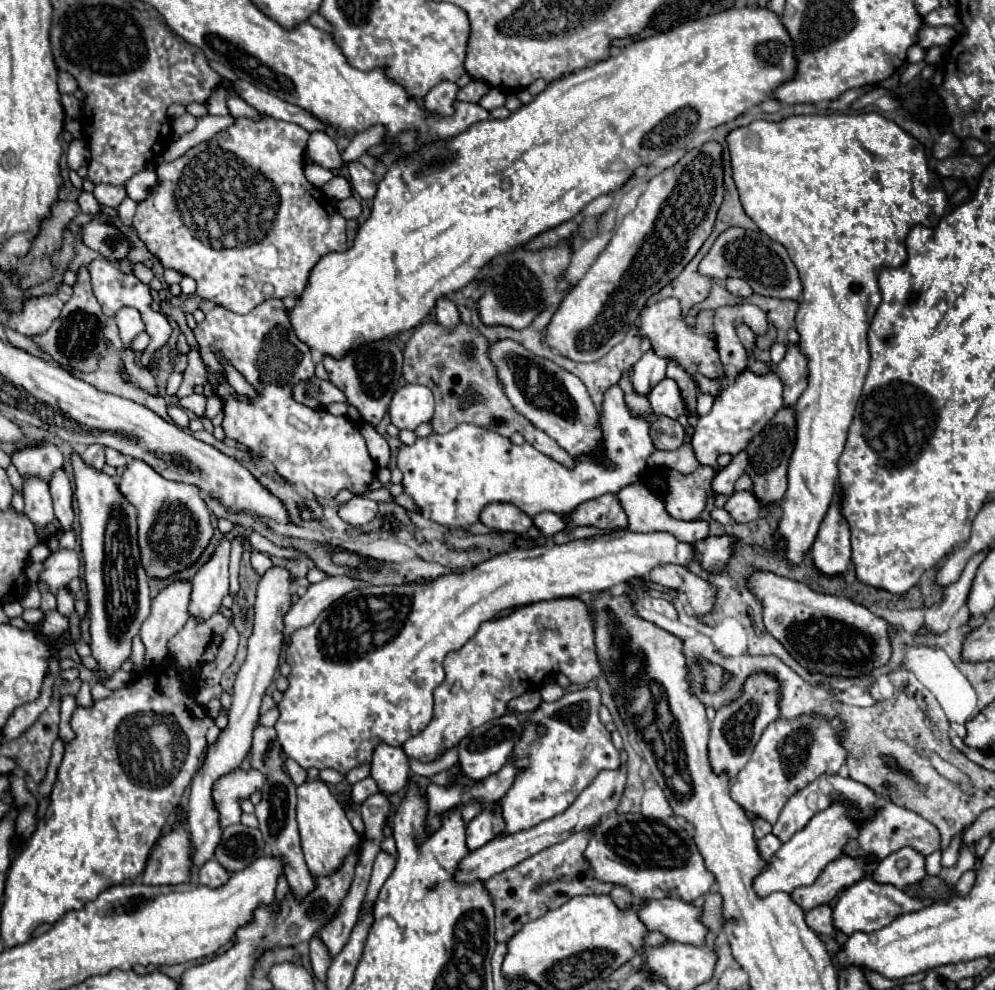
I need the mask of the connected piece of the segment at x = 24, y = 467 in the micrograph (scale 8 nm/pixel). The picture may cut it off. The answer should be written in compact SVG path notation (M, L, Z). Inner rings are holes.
M44 439L36 445L26 445L24 449L14 451L12 463L22 473L22 477L38 475L44 481L48 481L48 477L52 475L52 469L62 467L62 453L58 451L56 445Z

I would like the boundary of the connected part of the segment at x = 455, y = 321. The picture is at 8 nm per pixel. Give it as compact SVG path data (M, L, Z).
M438 299L436 317L438 317L438 323L442 327L446 327L448 331L452 331L460 325L460 313L458 313L456 305L450 299Z

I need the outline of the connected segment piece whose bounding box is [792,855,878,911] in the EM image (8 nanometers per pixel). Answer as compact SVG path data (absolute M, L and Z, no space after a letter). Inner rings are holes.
M842 855L836 861L832 861L812 885L796 887L792 897L804 911L814 909L816 905L834 901L842 889L864 879L876 867L878 867L878 861L874 855L866 855L866 857Z

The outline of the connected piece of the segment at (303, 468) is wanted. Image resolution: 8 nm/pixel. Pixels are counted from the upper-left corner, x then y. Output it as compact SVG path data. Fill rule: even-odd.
M282 299L262 301L246 315L214 307L206 313L204 321L198 323L194 335L206 371L212 373L214 379L224 375L224 381L216 381L216 387L224 401L222 427L226 437L250 447L256 455L274 463L280 477L288 483L302 483L316 497L334 499L342 489L364 495L366 491L382 487L366 441L348 417L336 417L324 409L312 409L294 401L294 387L314 377L314 361L310 347L296 337ZM222 361L228 361L258 395L238 395L226 381Z

